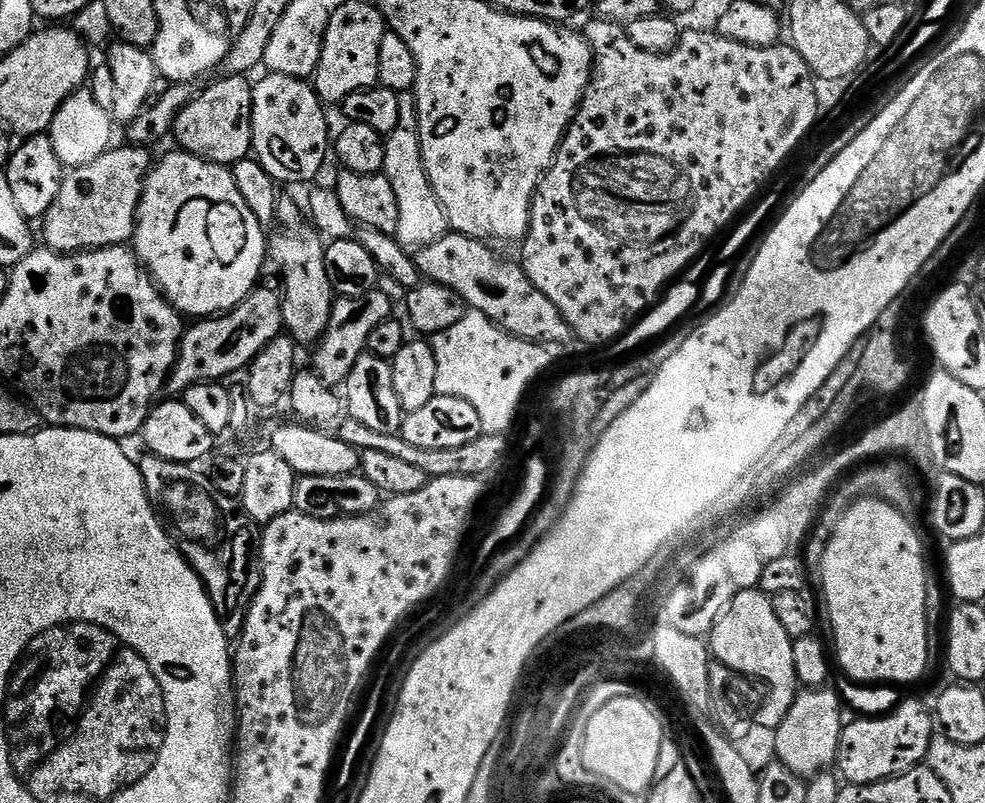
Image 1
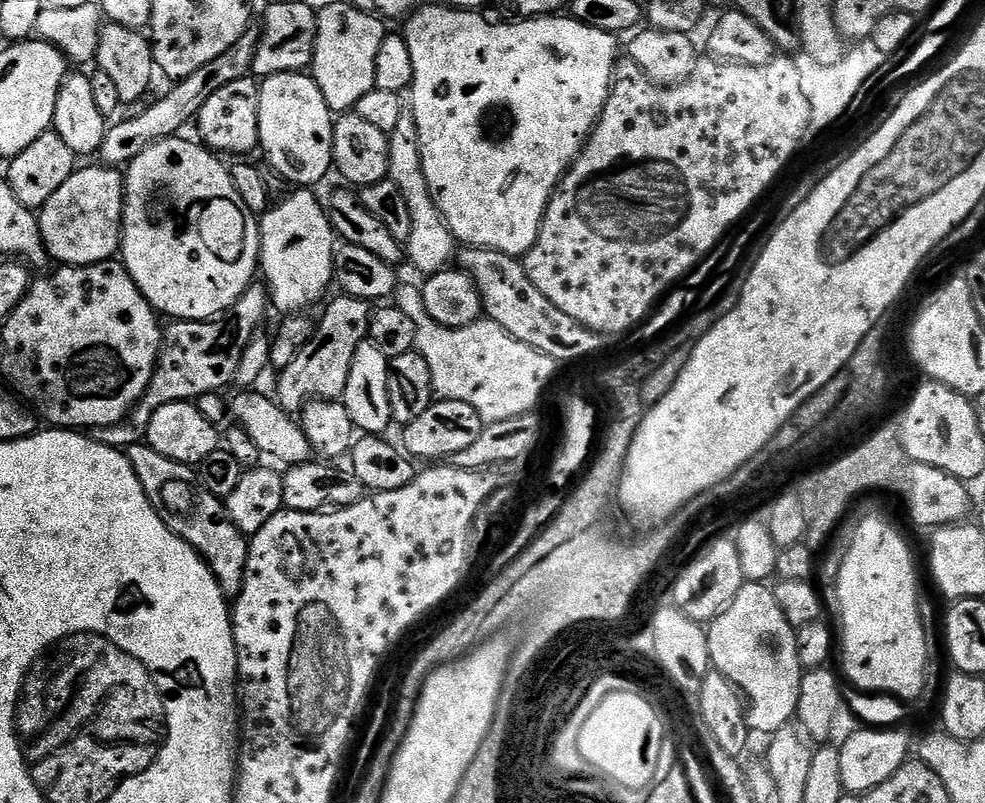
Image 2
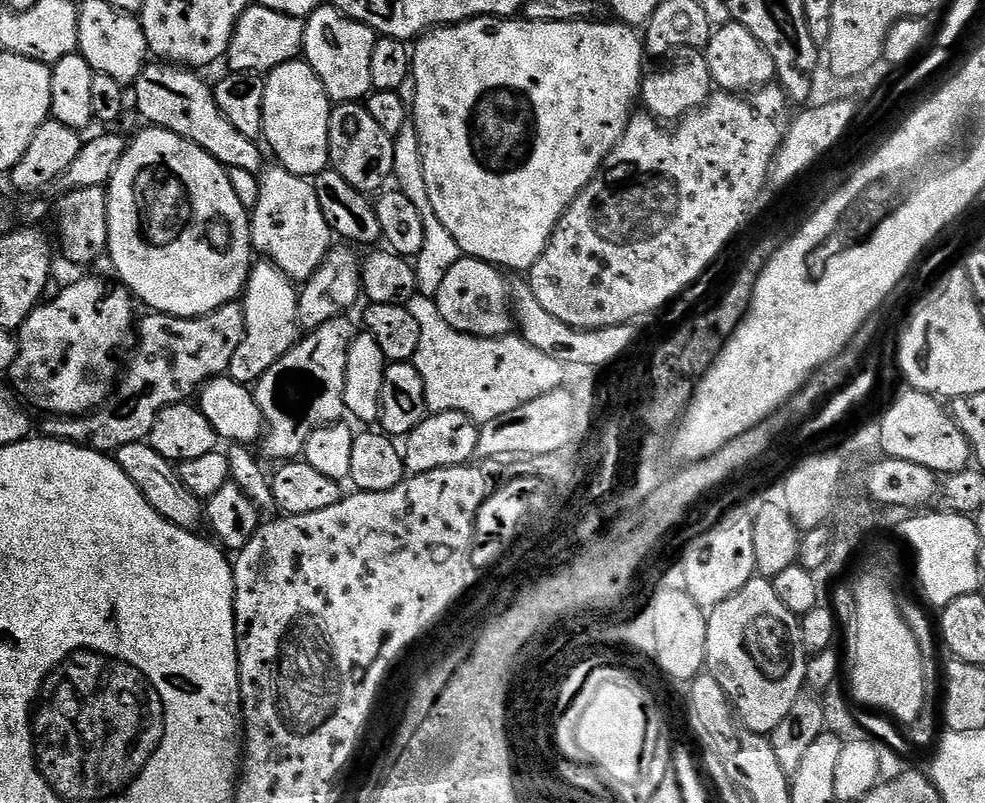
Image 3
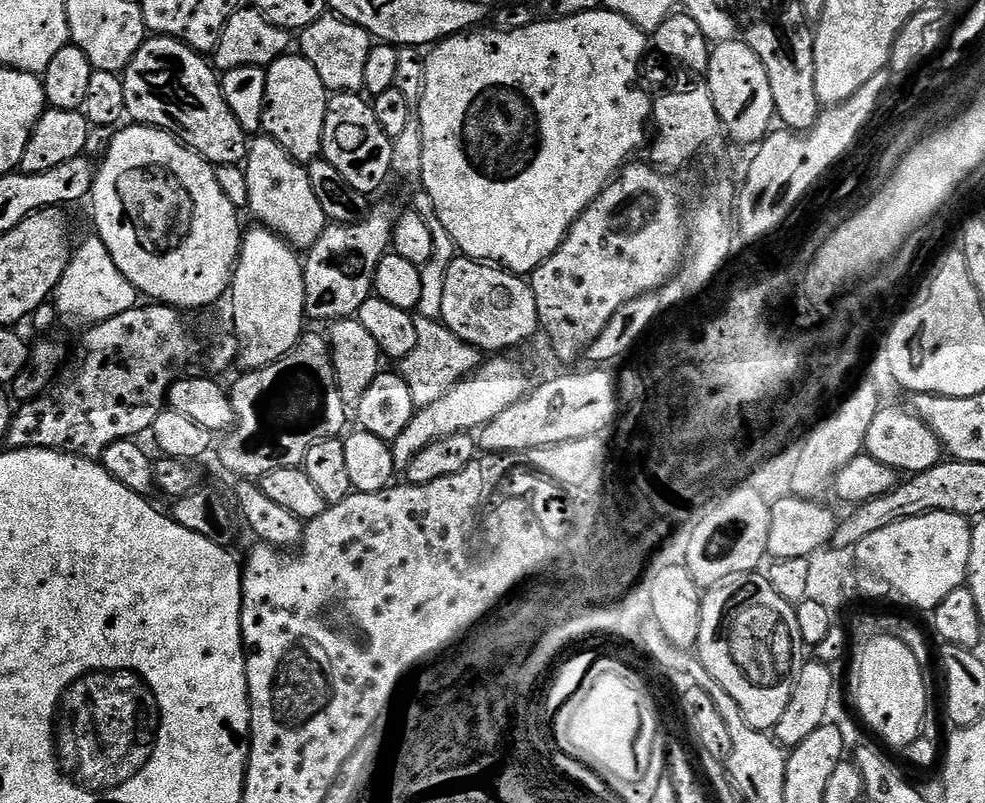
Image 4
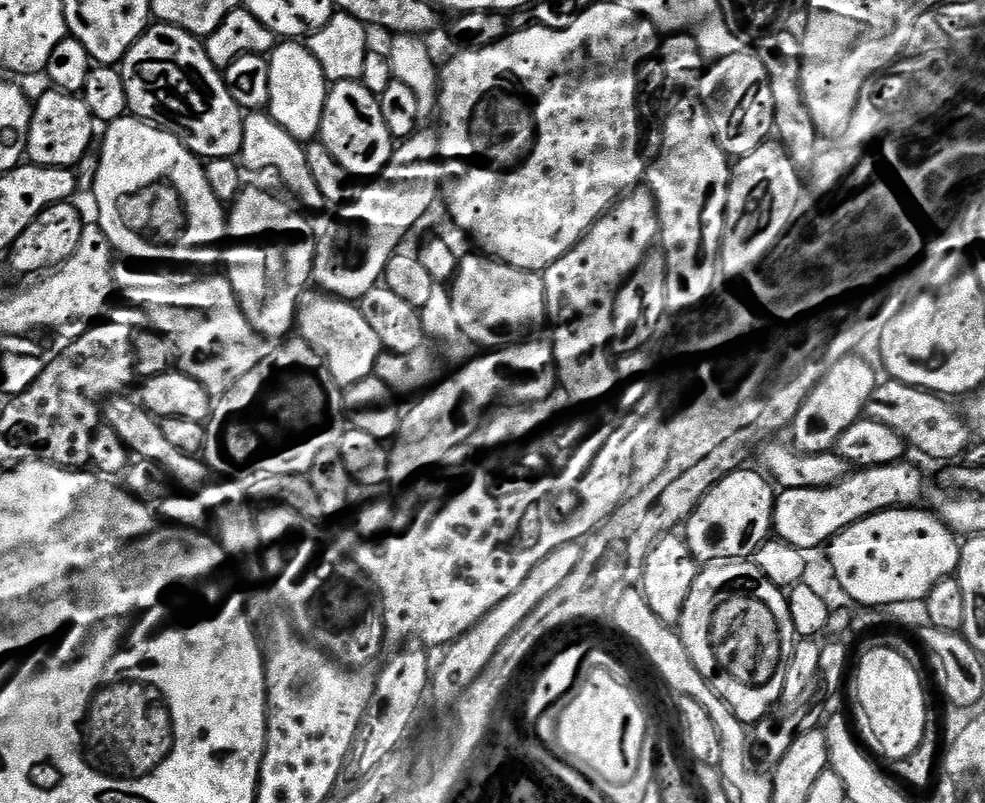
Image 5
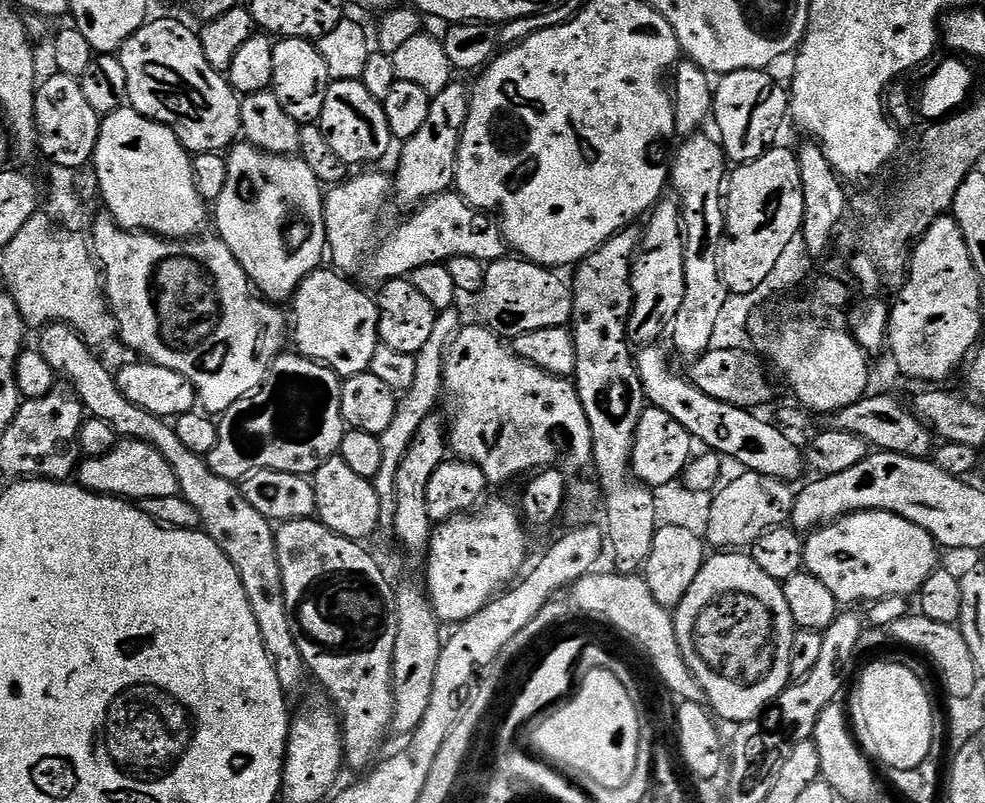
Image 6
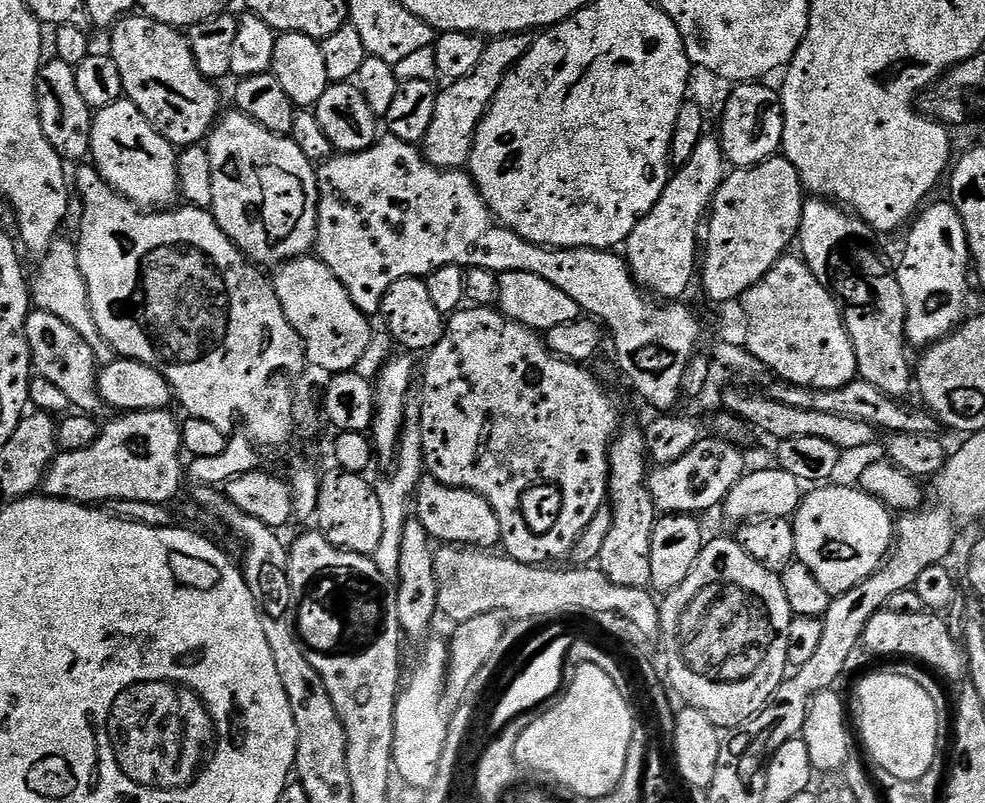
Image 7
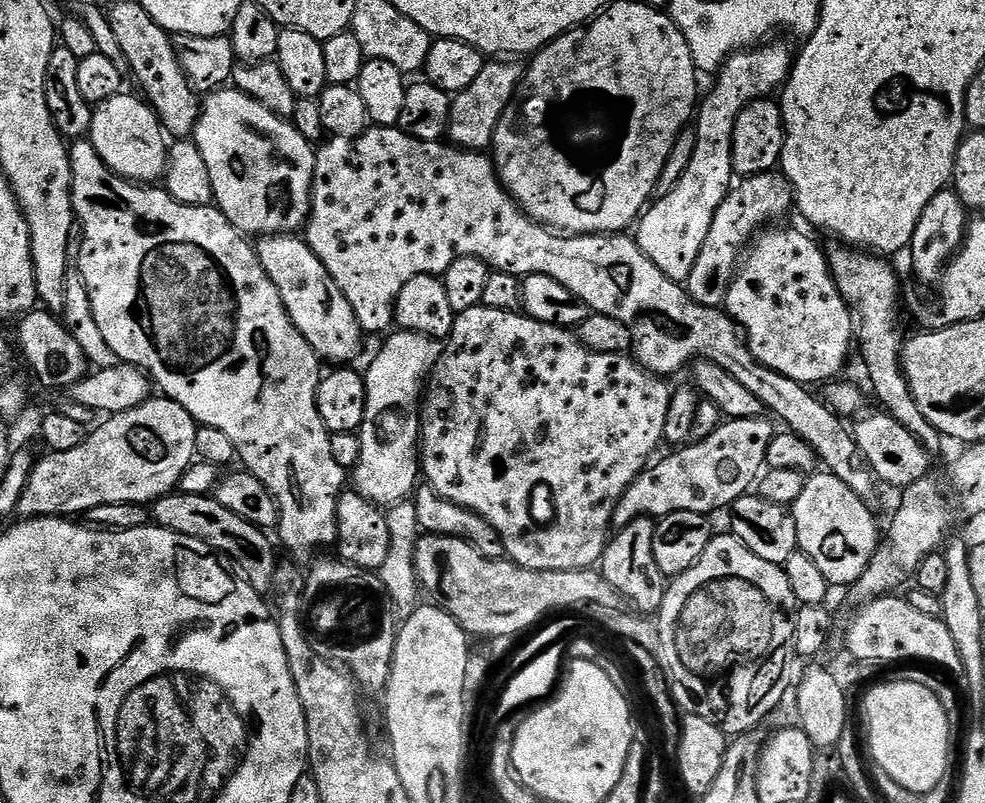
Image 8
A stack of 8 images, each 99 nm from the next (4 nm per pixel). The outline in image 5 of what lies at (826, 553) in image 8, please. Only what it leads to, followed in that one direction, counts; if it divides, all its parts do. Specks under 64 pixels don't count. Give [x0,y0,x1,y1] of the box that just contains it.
[826,506,961,608]

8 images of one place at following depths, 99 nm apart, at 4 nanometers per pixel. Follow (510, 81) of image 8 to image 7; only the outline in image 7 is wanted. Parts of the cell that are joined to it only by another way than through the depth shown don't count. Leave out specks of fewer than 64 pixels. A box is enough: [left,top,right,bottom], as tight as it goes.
[422,32,533,170]

